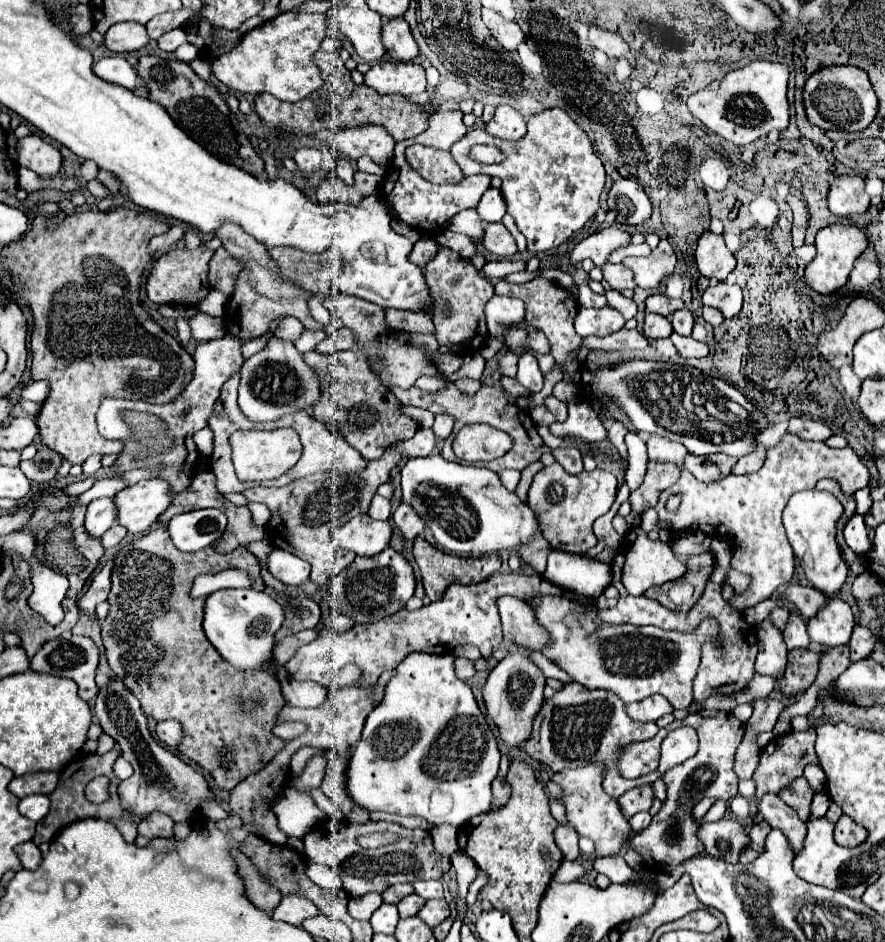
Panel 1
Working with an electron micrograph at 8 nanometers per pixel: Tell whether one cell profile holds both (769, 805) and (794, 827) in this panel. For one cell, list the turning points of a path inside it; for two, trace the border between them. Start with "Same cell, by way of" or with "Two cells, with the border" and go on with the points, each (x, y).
Same cell, by way of (782, 814)

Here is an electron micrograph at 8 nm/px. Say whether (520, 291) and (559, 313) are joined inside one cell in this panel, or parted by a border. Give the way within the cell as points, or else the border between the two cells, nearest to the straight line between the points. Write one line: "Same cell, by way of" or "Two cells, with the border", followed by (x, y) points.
Same cell, by way of (545, 310)

